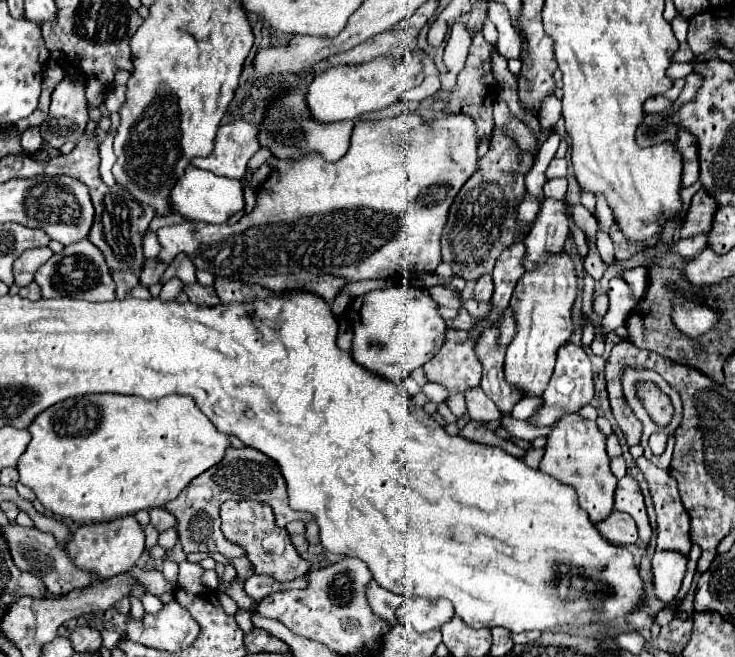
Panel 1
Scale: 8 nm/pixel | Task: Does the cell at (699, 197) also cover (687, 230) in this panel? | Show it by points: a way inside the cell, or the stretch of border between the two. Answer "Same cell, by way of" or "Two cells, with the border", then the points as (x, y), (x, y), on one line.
Same cell, by way of (696, 213)

